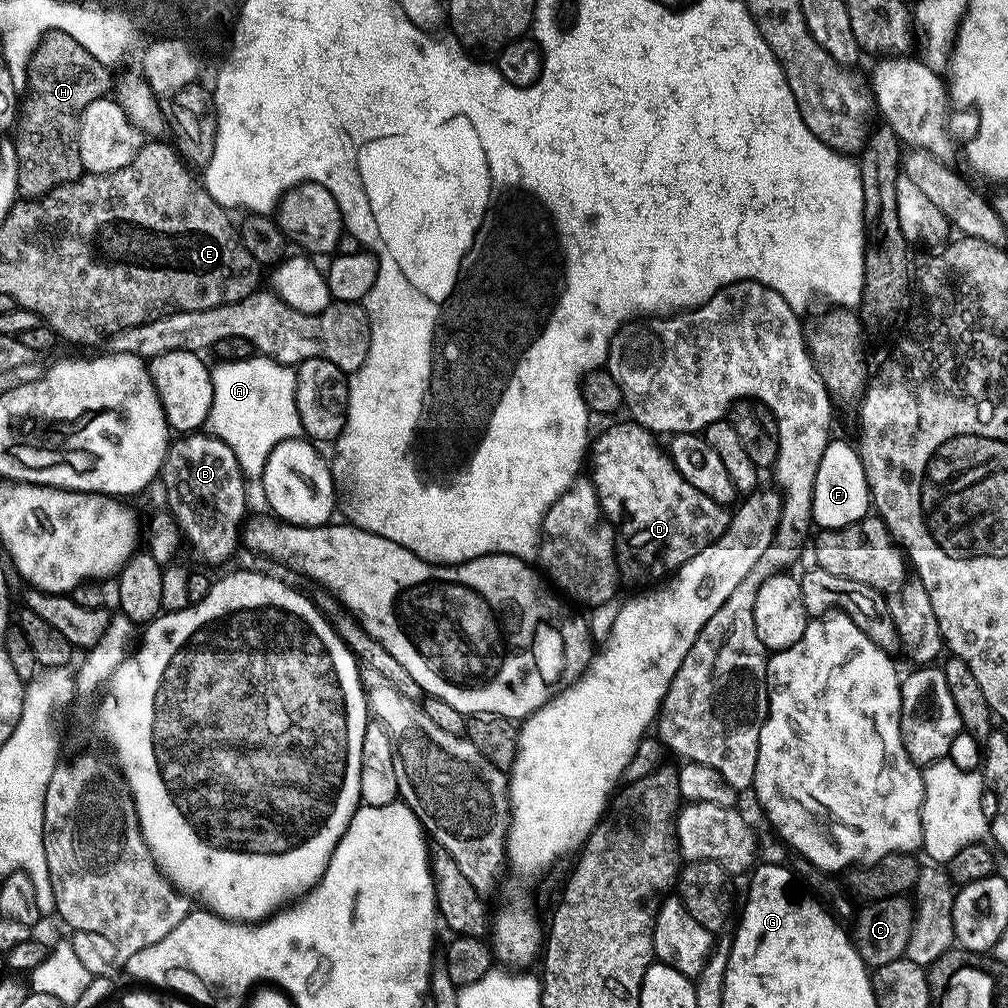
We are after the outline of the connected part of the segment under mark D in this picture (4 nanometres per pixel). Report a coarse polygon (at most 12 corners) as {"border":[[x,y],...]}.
{"border":[[653,433],[590,452],[627,583],[663,581],[727,530]]}

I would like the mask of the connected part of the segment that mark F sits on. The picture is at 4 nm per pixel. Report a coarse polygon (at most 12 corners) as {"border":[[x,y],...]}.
{"border":[[833,439],[814,478],[811,519],[844,528],[869,515],[859,451]]}

